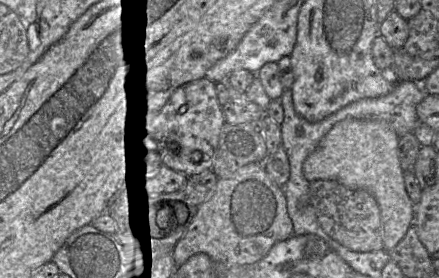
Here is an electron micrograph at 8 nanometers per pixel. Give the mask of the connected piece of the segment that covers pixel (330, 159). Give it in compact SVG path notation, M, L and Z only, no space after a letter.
M347 118L328 131L303 163L303 175L309 183L333 180L349 189L364 189L373 195L380 209L383 249L388 253L403 239L415 217L415 204L406 192L400 166L399 139L385 121Z

